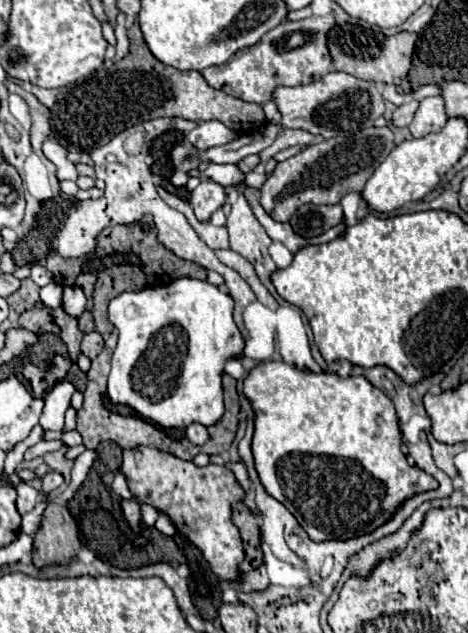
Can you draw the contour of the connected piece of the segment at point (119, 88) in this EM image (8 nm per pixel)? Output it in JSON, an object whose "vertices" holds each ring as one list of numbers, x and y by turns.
{"vertices":[[137,22,127,30,127,36,131,46,123,60,109,68,101,68,93,78,59,92,57,102,51,108,51,128,61,146,89,152,97,146,105,146,119,132,159,116,177,116,197,122,219,120,239,134,257,132,265,124,265,114,259,104,249,104,211,88,201,72,181,72,159,62,147,50]]}

